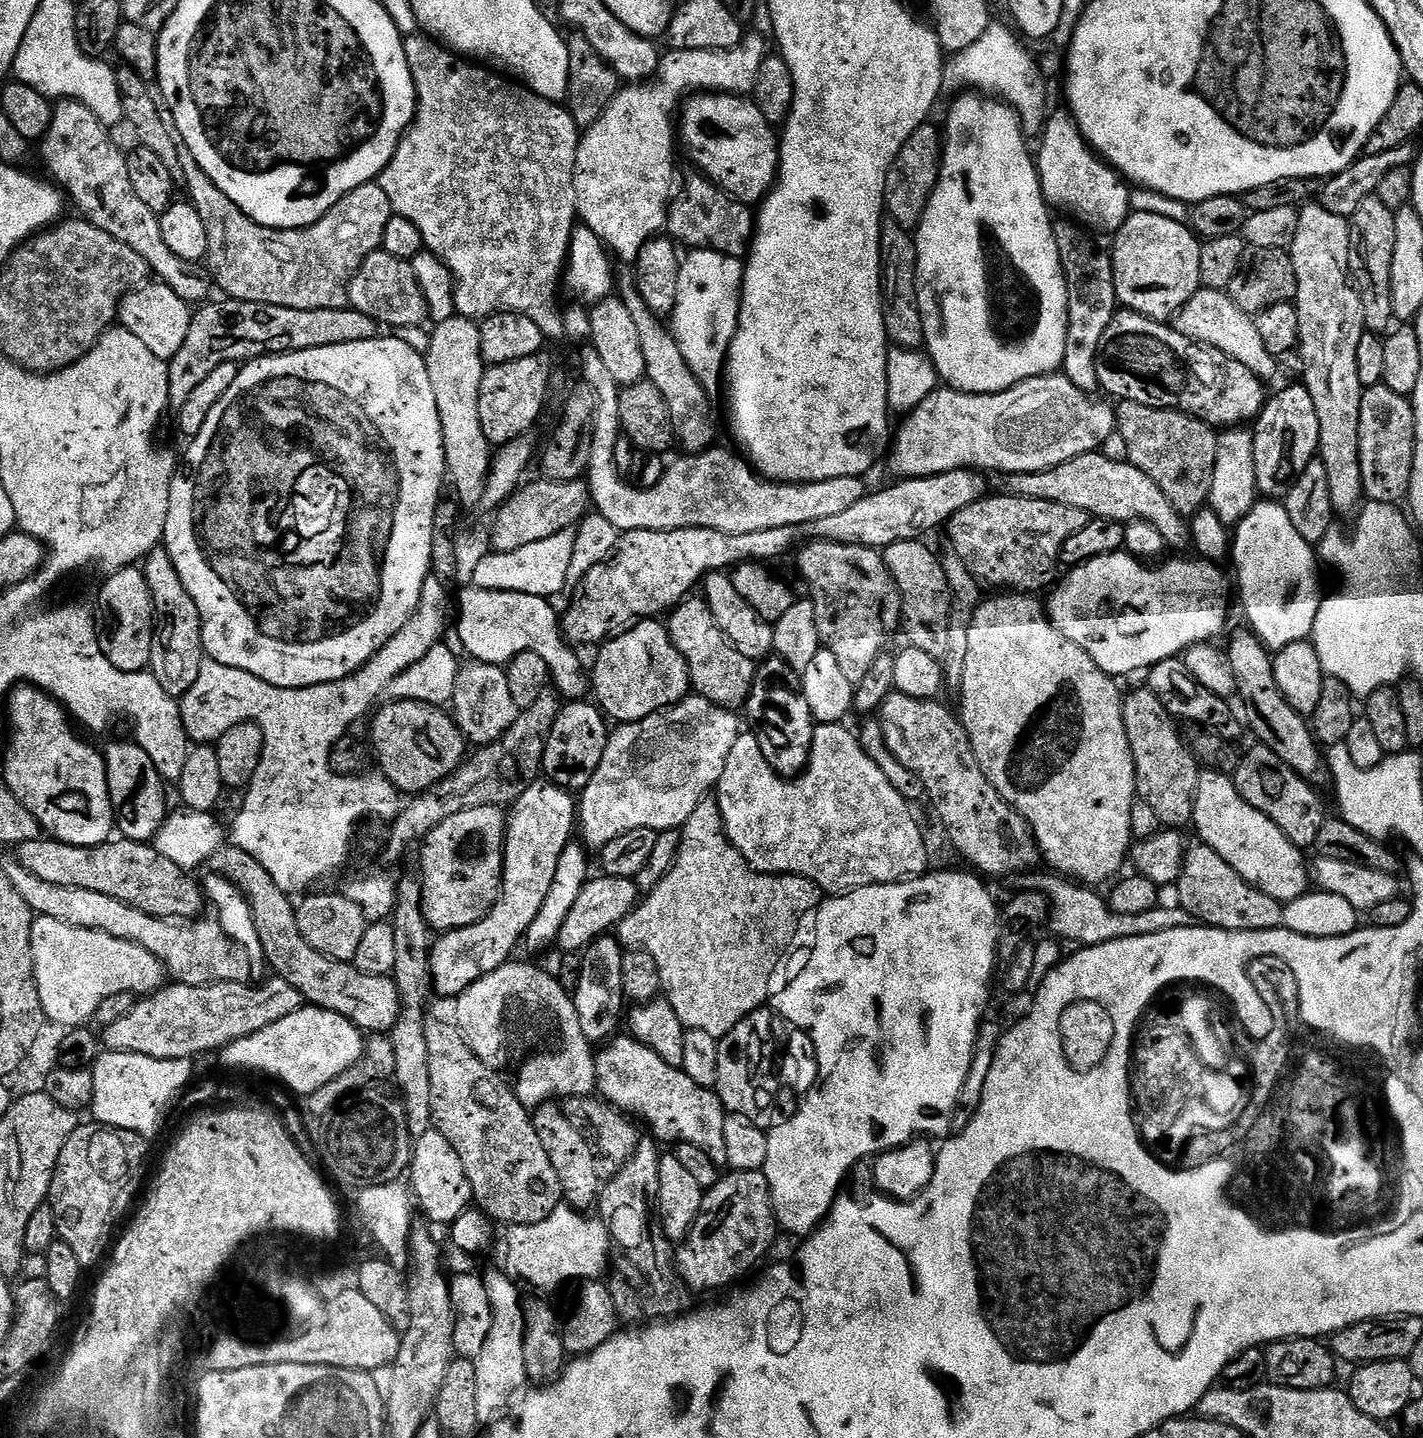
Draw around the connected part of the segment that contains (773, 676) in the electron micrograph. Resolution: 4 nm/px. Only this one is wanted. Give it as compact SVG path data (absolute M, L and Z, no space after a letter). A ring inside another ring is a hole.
M775 654L769 656L757 665L755 680L744 705L763 757L776 773L788 779L799 776L807 767L816 725L800 689L799 677L785 660Z

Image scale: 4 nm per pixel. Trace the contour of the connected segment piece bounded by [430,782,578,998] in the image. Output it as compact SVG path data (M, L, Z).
M537 782L516 799L506 819L504 882L498 902L474 926L445 932L432 945L432 987L437 997L460 996L471 984L513 959L512 951L521 947L531 922L538 918L558 872L558 860L573 839L578 824L578 800L557 784Z

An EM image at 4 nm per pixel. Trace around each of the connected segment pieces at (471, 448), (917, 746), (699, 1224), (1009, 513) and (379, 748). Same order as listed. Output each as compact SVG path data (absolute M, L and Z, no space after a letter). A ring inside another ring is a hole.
M457 314L446 322L436 324L433 329L423 361L424 372L434 390L438 418L442 422L444 467L451 483L452 480L456 483L455 499L461 505L476 506L484 493L484 481L488 479L494 455L493 445L489 444L486 434L482 434L482 418L478 418L478 394L486 367L482 358L480 324Z
M895 690L885 698L878 711L878 719L882 726L882 734L886 738L886 746L890 746L890 754L894 754L894 758L898 758L898 762L902 762L906 770L914 770L914 774L922 778L927 803L932 803L937 818L944 823L949 842L973 864L971 867L977 873L985 877L1031 873L1035 869L1032 867L1036 863L1039 865L1042 860L1040 847L1036 844L1031 826L1026 822L1026 818L1022 818L1022 814L1018 814L1018 810L1009 806L1006 798L998 794L998 790L994 790L990 778L986 778L974 754L974 746L964 728L963 720L953 709L951 712L946 705L940 703L939 699L910 698L910 694L902 694Z
M729 1171L721 1175L720 1181L704 1194L702 1210L688 1237L678 1248L678 1264L682 1275L688 1281L693 1293L716 1292L719 1288L728 1288L735 1280L743 1278L747 1272L752 1272L760 1264L760 1259L772 1248L776 1240L778 1225L776 1210L770 1192L770 1182L764 1177L763 1171L737 1172Z
M989 494L984 499L974 502L974 506L966 506L966 510L958 510L954 518L946 525L948 540L952 543L951 551L970 570L970 574L977 584L985 589L1011 590L1016 594L1036 594L1039 588L1055 585L1058 580L1056 571L1062 568L1060 555L1062 546L1066 546L1066 538L1078 534L1082 526L1086 526L1090 519L1088 513L1062 506L1058 502L1042 502L1021 496L1007 494Z
M393 700L386 704L380 713L377 711L371 717L370 748L375 763L376 760L380 763L379 771L401 794L425 792L445 780L464 763L464 735L455 719L443 707L424 704L422 701Z

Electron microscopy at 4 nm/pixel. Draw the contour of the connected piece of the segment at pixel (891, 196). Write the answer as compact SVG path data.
M932 122L921 124L918 130L914 130L914 134L910 134L910 138L906 138L902 150L898 150L884 183L884 207L887 215L898 222L898 226L909 230L920 227L924 211L940 177L941 155L942 132Z

